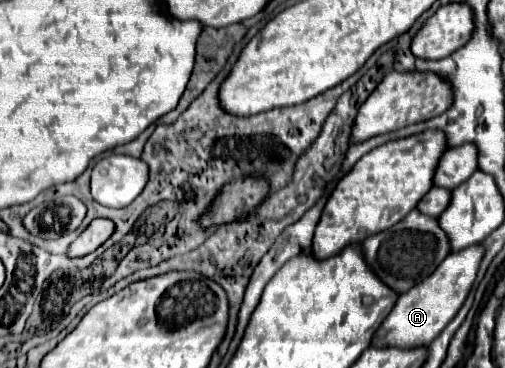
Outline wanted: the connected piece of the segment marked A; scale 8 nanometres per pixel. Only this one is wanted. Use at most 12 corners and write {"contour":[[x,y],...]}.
{"contour":[[484,248],[400,294],[374,348],[428,346],[464,304]]}

